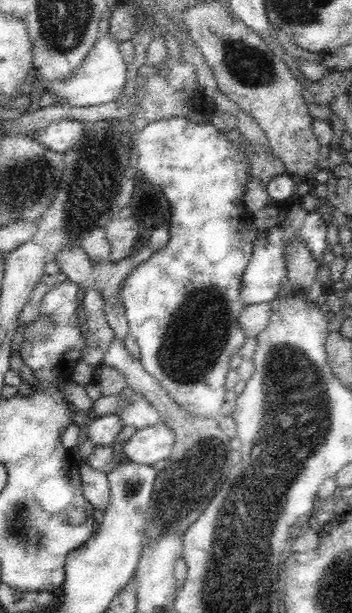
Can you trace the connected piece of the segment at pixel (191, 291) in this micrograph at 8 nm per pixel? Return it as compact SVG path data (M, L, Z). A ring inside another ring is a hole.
M176 116L174 118L162 119L156 122L151 122L144 130L140 130L134 138L134 146L138 148L138 170L140 174L152 182L164 188L166 199L170 202L170 211L172 214L169 217L169 233L170 238L167 245L160 250L157 250L149 259L141 262L138 266L125 278L121 288L121 303L125 309L125 315L128 319L129 334L133 336L136 344L140 348L140 362L142 366L152 375L158 382L162 383L162 387L166 388L168 395L178 403L178 407L188 411L196 417L212 417L218 416L221 413L222 404L225 398L226 373L229 371L230 358L239 352L240 347L246 340L246 335L242 331L242 327L238 325L238 316L240 310L245 304L240 299L240 282L242 274L250 258L252 256L254 245L253 242L257 239L255 229L252 229L252 215L248 215L244 206L244 194L250 176L250 163L248 157L242 153L242 149L236 145L236 142L231 141L226 137L225 132L212 125L210 121L199 124L190 122L184 116Z

